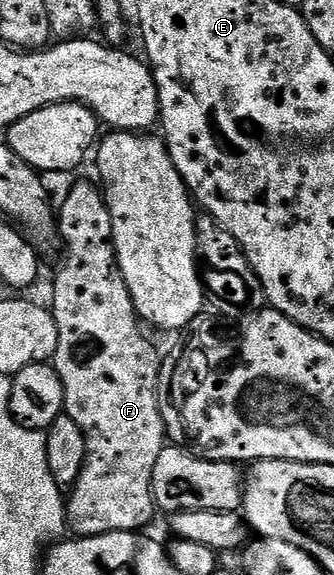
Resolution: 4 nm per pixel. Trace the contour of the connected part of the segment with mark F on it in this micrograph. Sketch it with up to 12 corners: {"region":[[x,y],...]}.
{"region":[[98,183],[57,208],[49,311],[85,434],[76,537],[139,532],[165,446]]}

